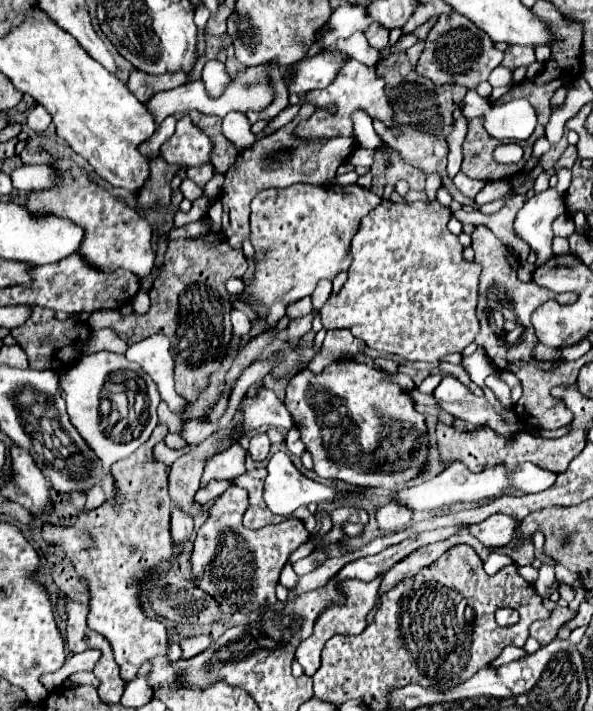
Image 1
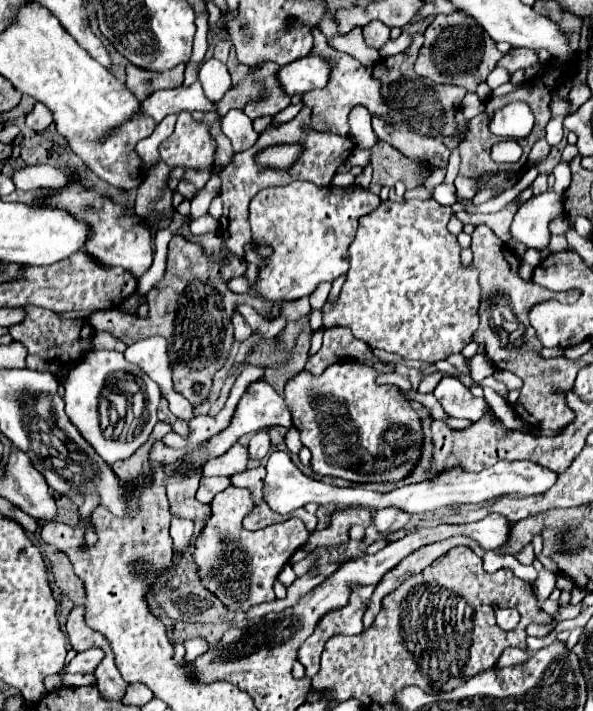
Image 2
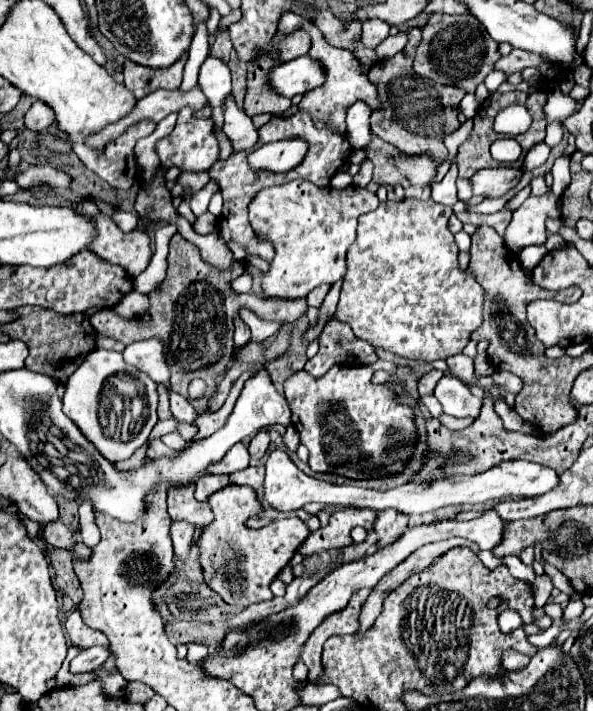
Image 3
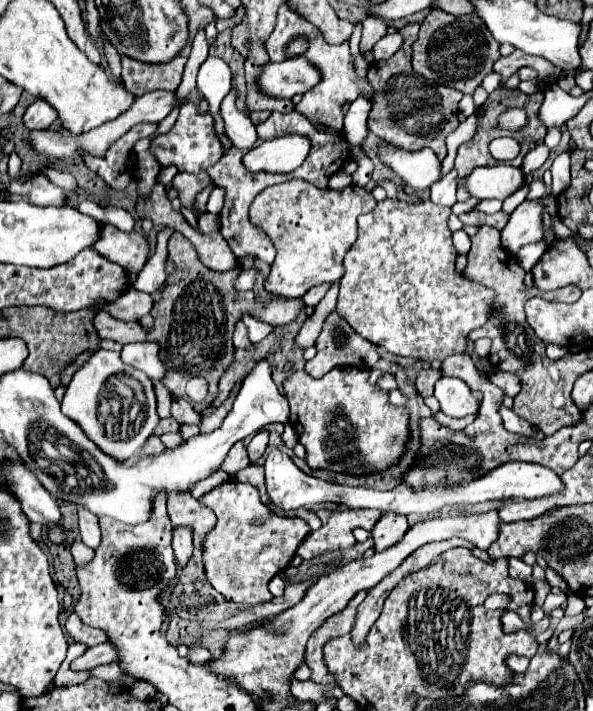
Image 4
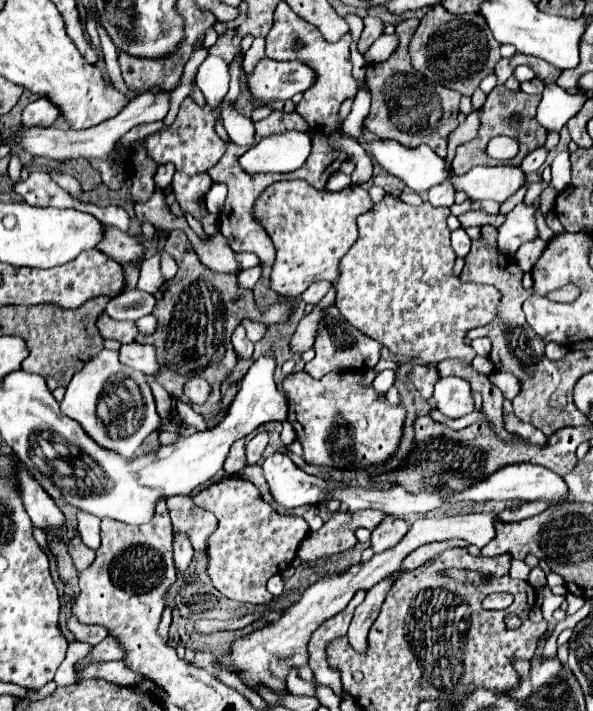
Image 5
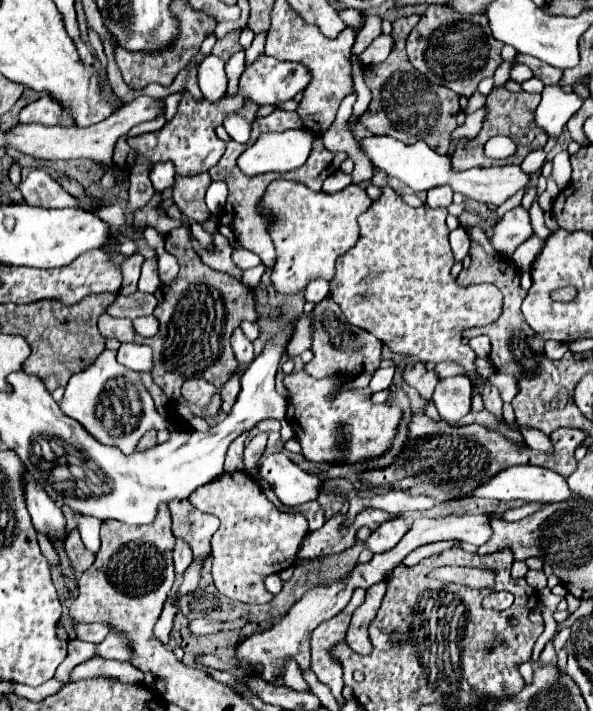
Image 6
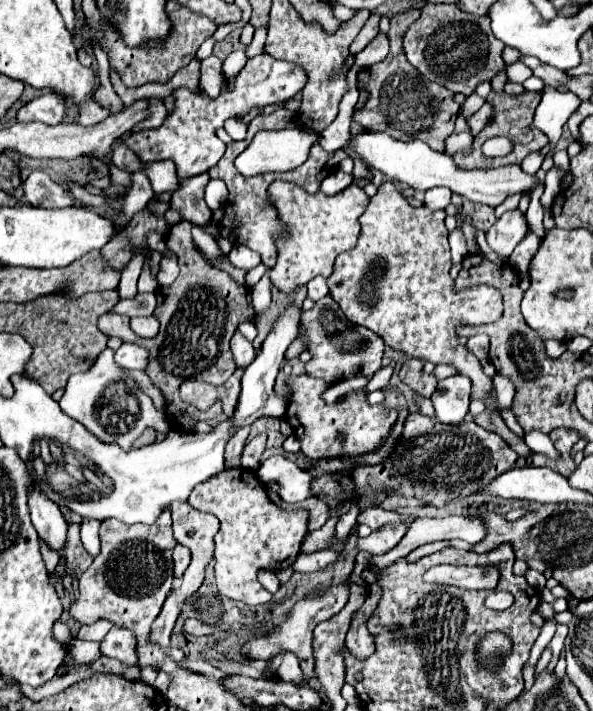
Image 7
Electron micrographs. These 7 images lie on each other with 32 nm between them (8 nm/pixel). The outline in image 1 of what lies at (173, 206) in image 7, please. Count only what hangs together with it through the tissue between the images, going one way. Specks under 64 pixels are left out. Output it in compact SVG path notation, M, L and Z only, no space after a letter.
M204 164L204 168L188 168L188 172L186 172L186 178L196 182L200 188L204 188L204 184L212 176L214 176L214 166L212 164Z

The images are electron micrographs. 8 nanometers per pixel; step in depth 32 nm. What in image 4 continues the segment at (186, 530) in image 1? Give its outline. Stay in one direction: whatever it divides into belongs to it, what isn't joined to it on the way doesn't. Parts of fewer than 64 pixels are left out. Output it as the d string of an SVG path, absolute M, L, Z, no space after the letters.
M174 528L174 556L176 556L176 564L178 568L184 568L190 558L192 558L192 536L188 536L188 532L184 532L184 528Z

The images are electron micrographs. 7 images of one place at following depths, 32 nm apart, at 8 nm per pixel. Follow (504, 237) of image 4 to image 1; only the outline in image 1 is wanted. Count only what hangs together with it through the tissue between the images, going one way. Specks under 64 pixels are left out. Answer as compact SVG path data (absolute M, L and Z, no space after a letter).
M554 188L534 194L520 208L514 220L514 234L520 236L540 258L540 264L552 258L552 222L564 214L564 196Z

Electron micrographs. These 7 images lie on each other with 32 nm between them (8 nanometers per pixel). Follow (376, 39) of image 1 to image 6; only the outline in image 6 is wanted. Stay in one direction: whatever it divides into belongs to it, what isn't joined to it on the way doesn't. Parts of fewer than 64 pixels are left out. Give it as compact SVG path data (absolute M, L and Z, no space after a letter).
M368 16L368 18L366 18L366 24L364 24L362 30L358 32L356 42L354 42L354 46L352 46L352 52L354 52L354 54L364 52L364 50L368 48L368 44L380 34L380 22L382 22L380 16Z

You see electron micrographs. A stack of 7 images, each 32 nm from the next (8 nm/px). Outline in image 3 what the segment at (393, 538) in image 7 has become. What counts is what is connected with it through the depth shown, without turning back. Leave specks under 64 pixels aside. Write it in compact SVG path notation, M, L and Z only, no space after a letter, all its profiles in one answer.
M380 512L380 518L376 518L374 532L378 536L378 548L386 548L394 544L408 528L408 516L400 512Z

